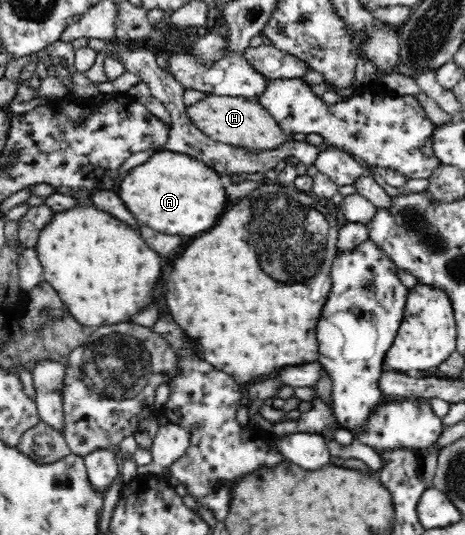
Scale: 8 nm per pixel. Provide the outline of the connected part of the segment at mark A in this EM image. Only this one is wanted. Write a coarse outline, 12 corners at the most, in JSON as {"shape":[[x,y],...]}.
{"shape":[[166,149],[116,193],[173,236],[213,228],[230,205],[213,168]]}

